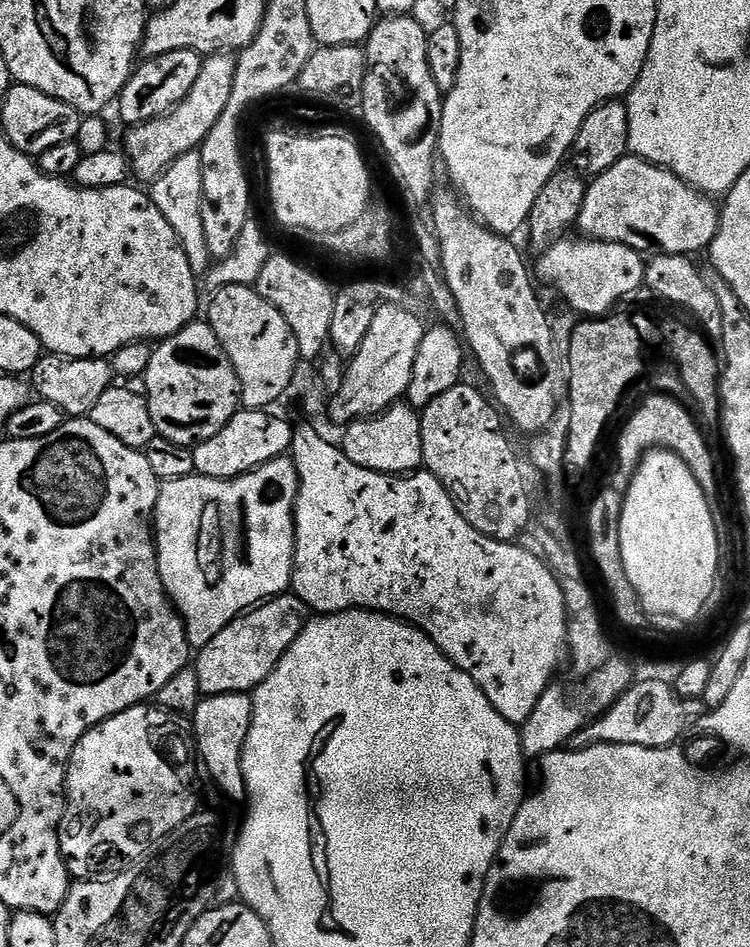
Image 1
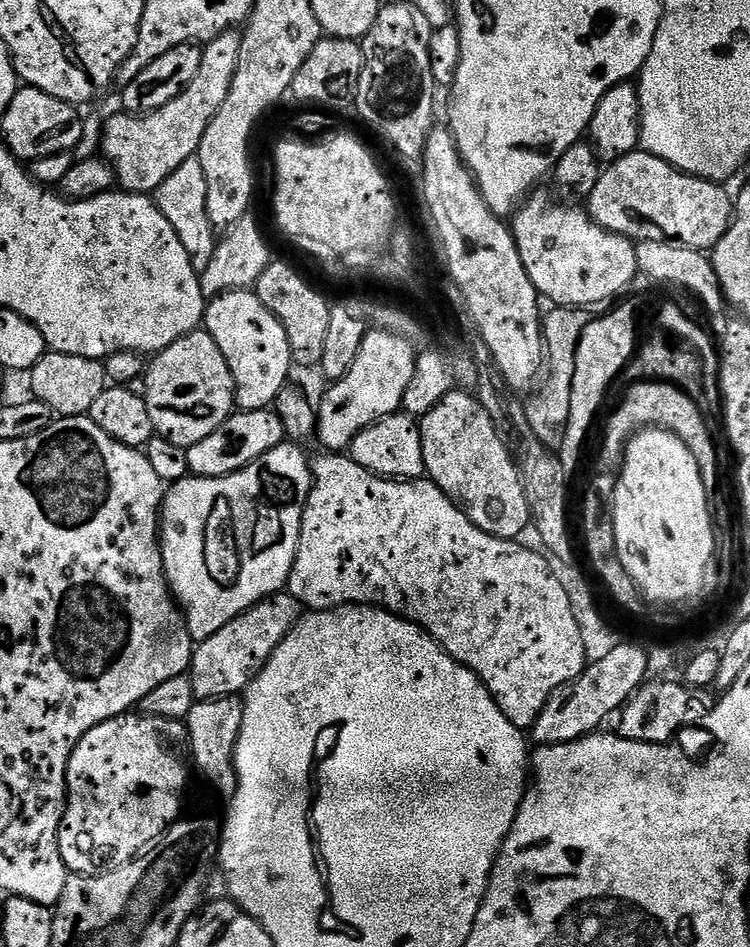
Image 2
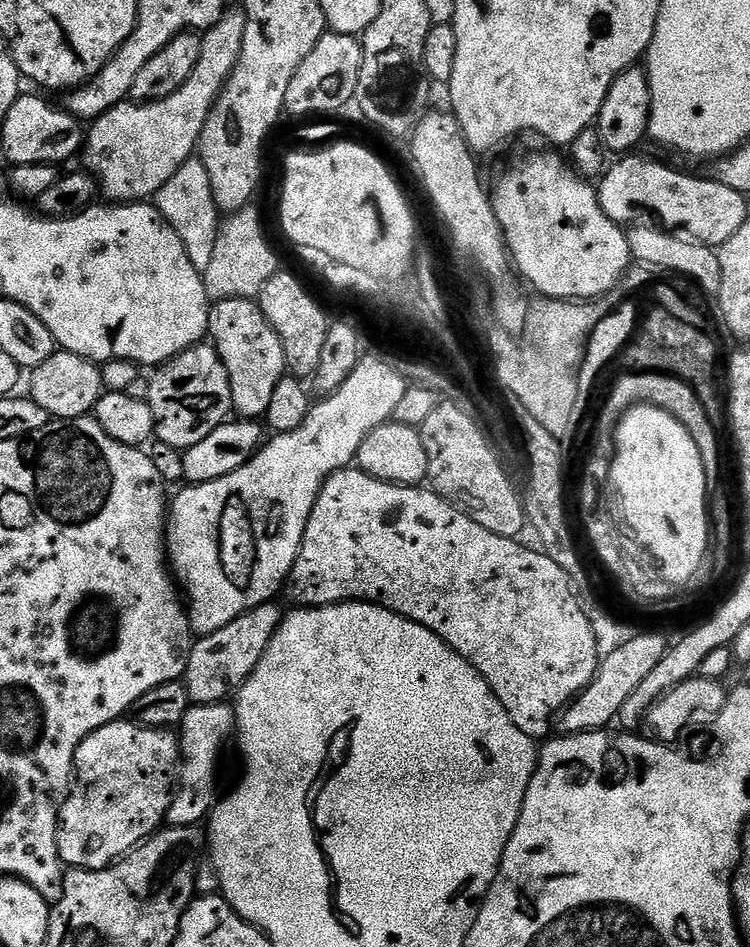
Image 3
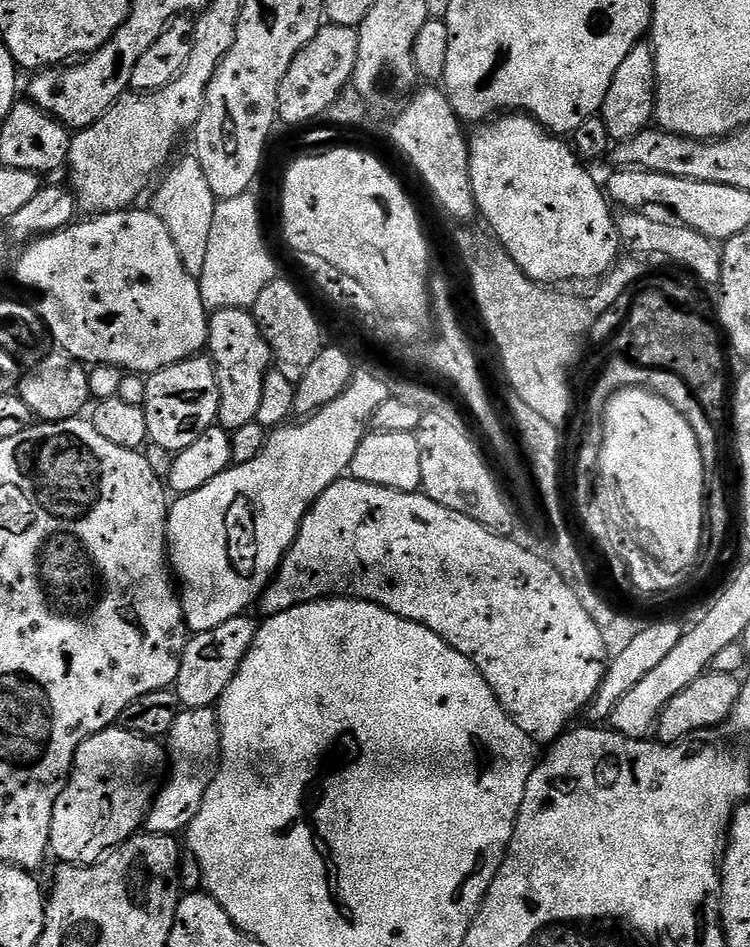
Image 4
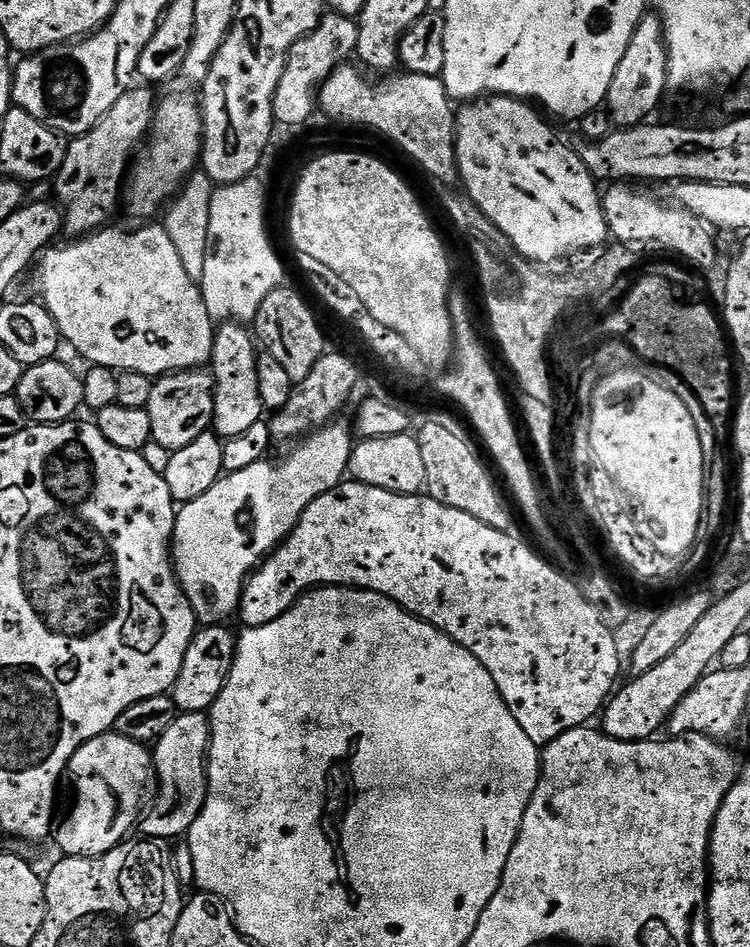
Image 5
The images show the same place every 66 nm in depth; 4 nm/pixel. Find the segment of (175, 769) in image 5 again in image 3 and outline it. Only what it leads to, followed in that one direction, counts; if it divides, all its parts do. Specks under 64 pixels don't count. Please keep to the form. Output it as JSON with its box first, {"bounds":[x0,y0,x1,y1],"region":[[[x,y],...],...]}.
{"bounds":[167,703,234,828],"region":[[[231,703],[192,704],[182,722],[178,726],[180,741],[179,775],[184,775],[184,781],[179,781],[178,791],[173,795],[172,805],[168,808],[167,823],[173,828],[191,828],[199,825],[211,813],[218,803],[216,796],[216,775],[220,772],[220,751],[228,740],[228,735],[234,732],[234,708]]]}

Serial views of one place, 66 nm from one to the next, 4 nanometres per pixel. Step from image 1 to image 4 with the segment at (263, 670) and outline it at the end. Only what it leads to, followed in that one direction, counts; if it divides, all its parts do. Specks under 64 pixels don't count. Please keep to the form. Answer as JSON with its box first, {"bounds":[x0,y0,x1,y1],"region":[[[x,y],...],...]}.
{"bounds":[174,614,258,708],"region":[[[248,614],[235,616],[230,618],[230,622],[222,622],[222,626],[214,626],[214,630],[197,632],[184,645],[174,685],[184,708],[211,708],[219,705],[220,695],[226,690],[226,686],[230,686],[234,674],[238,674],[256,637],[258,624],[250,617]]]}

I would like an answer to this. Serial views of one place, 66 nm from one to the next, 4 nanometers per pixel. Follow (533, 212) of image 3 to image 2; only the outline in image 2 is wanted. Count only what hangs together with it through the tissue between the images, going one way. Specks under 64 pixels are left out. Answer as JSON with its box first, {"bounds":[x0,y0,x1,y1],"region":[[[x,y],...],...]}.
{"bounds":[510,191,638,309],"region":[[[533,191],[517,207],[511,217],[510,227],[518,246],[518,254],[522,258],[522,266],[526,266],[526,274],[530,274],[530,282],[534,282],[541,297],[545,301],[553,300],[551,302],[553,305],[562,308],[587,309],[588,304],[604,304],[612,299],[615,301],[617,299],[615,296],[619,292],[627,293],[638,271],[636,244],[627,236],[619,236],[598,226],[583,207],[563,206],[551,195],[548,197],[546,193],[540,191]]]}

